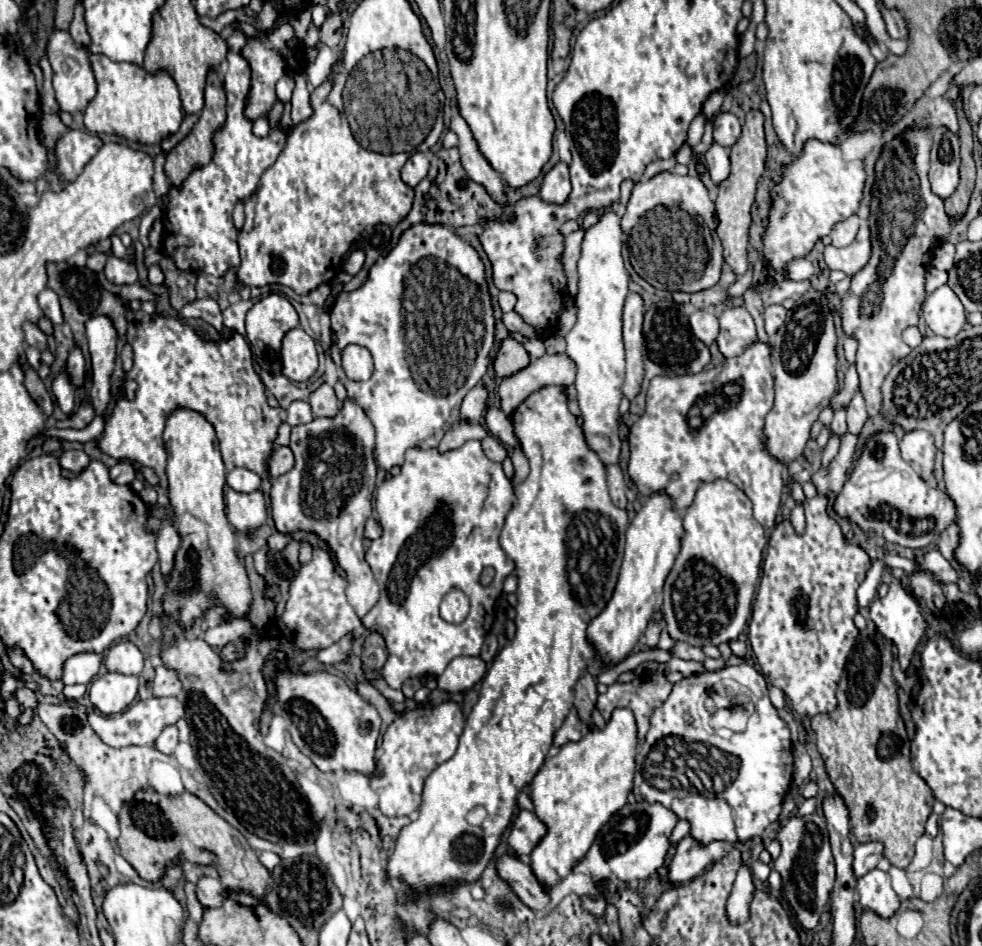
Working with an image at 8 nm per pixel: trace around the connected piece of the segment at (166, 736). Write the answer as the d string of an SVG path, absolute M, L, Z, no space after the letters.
M168 726L162 730L162 734L156 740L156 748L164 754L172 754L174 748L178 744L178 728L176 726Z

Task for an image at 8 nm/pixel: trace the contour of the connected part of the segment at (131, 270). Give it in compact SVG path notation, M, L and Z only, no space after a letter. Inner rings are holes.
M108 256L104 274L112 284L134 284L138 280L134 264L126 262L126 260L120 260L116 256Z

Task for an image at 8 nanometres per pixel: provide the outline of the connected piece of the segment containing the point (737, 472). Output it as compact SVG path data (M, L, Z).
M756 340L750 344L744 354L726 358L722 364L702 370L692 376L676 376L664 378L656 376L648 388L646 396L646 412L630 426L628 442L630 442L630 464L628 472L638 488L638 492L646 498L654 490L666 492L672 496L672 502L678 510L686 508L698 486L702 482L712 482L716 478L726 478L734 482L754 504L754 518L764 528L774 528L776 514L780 510L780 496L784 488L782 472L784 466L768 452L764 452L762 442L762 426L766 414L772 410L774 390L772 390L772 346Z

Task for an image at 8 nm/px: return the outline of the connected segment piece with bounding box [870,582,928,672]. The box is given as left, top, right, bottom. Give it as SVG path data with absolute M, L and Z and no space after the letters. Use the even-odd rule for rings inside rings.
M892 582L888 588L888 594L884 598L876 598L872 602L870 618L876 622L878 630L884 636L892 636L894 644L898 646L898 662L900 662L902 670L906 672L910 668L910 662L912 662L922 638L926 636L926 630L928 630L928 622L924 620L924 616L920 612L918 600L910 592L906 592L900 582Z

